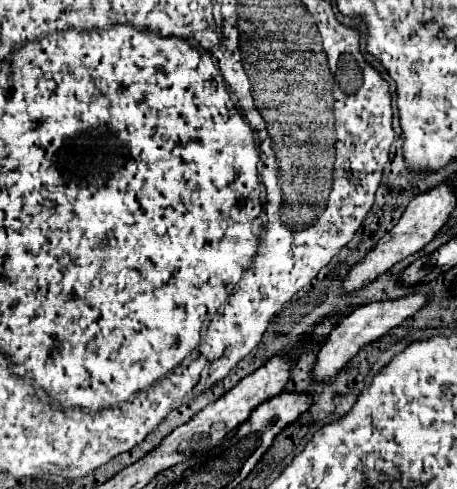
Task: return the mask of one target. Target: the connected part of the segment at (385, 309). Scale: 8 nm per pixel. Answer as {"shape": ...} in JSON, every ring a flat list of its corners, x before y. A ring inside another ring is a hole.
{"shape":[[412,294,412,296,400,298,400,300,392,300,392,302,390,300,388,302,370,302,366,306,356,308,352,314,348,314,346,318,342,318,338,322,338,326,328,334,326,342,320,348,318,362,316,362,314,370,312,370,312,376,316,376,318,380,336,376,360,348,364,348,366,344,378,340,382,334,386,334,388,330,392,330,394,326,398,326,400,322,404,322,406,318,410,318,414,312,418,312,426,304,426,300,428,298,424,294]]}

